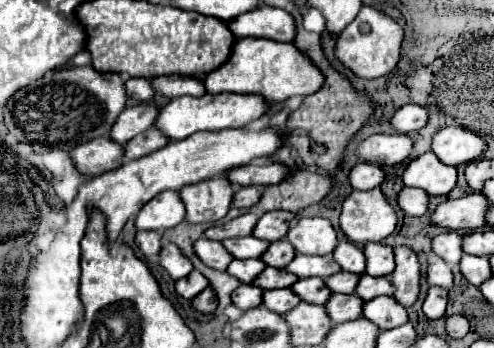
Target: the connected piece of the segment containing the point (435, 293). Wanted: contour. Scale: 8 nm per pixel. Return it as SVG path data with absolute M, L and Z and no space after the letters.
M430 286L428 296L424 300L424 314L428 318L442 318L446 314L446 306L448 306L448 290L442 290L438 286Z

